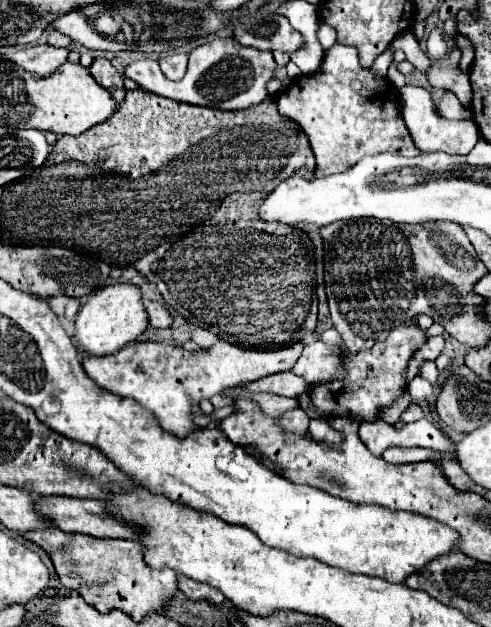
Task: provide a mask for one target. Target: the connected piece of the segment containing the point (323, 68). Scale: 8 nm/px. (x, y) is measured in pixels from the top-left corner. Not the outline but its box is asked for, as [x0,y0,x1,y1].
[277,44,421,178]

